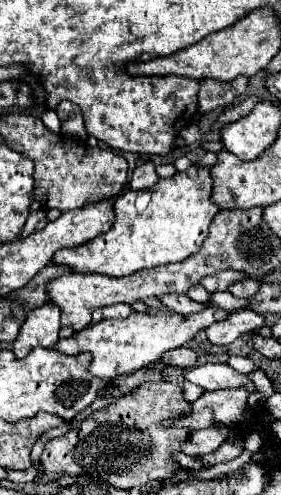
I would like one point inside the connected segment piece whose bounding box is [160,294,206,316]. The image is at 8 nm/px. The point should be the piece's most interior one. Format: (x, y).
(183, 305)

